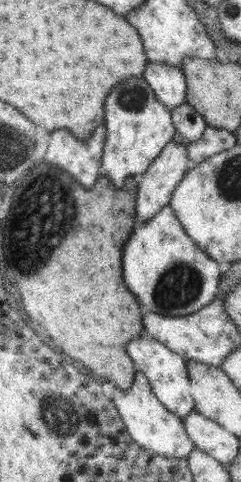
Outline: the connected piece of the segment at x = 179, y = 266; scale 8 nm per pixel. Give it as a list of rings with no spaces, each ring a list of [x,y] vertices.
[[[171,206],[159,209],[148,221],[136,226],[124,244],[123,280],[147,311],[169,318],[196,313],[216,296],[221,268],[183,230]]]

